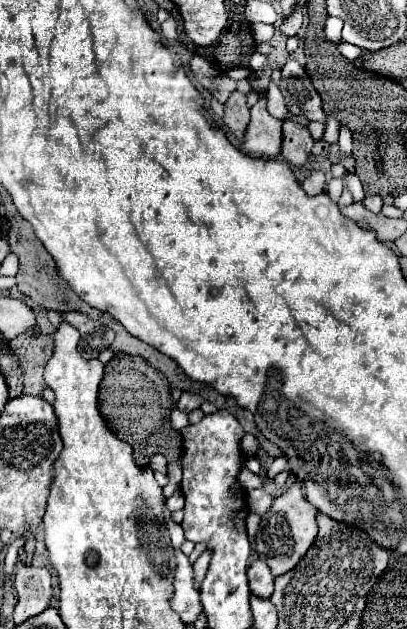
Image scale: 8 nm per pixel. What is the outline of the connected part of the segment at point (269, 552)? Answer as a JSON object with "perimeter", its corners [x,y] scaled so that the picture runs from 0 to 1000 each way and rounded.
{"perimeter":[[[715,769],[690,789],[671,795],[666,808],[641,820],[641,839],[631,846],[627,878],[636,881],[636,887],[651,887],[676,916],[710,909],[749,884],[749,874],[759,874],[759,868],[769,865],[779,852],[774,817],[779,808],[749,792],[744,776],[735,769]]]}

